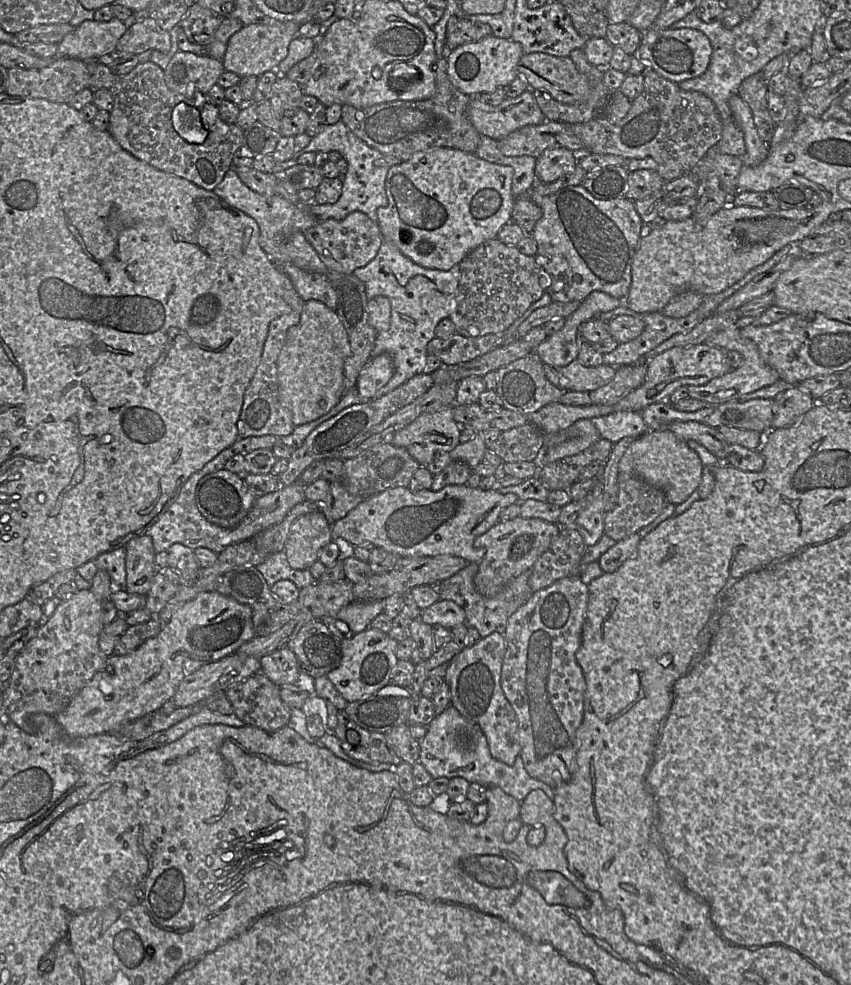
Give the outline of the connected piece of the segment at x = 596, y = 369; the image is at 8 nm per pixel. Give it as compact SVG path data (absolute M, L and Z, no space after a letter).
M577 359L569 365L556 368L561 374L560 387L564 391L592 392L608 384L616 374L617 367L601 364L585 367Z

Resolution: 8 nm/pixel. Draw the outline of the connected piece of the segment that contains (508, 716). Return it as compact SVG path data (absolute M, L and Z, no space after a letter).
M493 632L481 638L475 645L462 649L449 666L444 681L450 689L450 706L481 728L493 758L512 766L522 747L515 712L501 688L504 654L504 636Z

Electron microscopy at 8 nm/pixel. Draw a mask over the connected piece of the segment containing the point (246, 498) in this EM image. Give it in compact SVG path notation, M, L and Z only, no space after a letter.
M224 468L205 475L199 481L195 494L199 512L209 522L223 528L237 526L256 498L243 478Z

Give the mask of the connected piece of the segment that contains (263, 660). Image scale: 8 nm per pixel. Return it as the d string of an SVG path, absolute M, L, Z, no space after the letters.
M285 645L260 658L260 672L277 686L296 684L300 675L296 655Z

